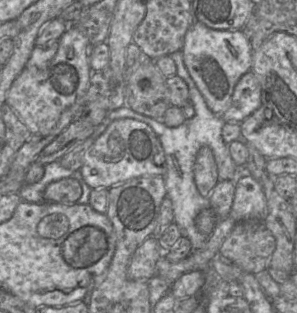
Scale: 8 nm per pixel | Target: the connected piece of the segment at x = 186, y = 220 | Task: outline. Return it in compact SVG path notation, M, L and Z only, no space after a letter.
M176 51L170 55L177 67L177 76L185 81L189 89L190 104L193 106L194 115L186 119L183 124L178 127L168 127L164 123L153 118L139 114L126 105L108 112L102 123L95 128L91 138L93 142L107 129L108 125L120 118L132 118L149 125L158 136L164 150L166 160L166 171L164 174L167 197L172 201L174 223L179 227L182 236L191 242L192 250L201 249L207 241L208 235L200 233L196 227L197 215L205 209L210 209L210 201L202 196L194 181L194 165L196 156L200 148L203 146L209 147L213 153L213 157L217 164L218 178L220 181L237 180L239 177L239 168L233 161L228 144L225 143L222 137L222 129L224 121L221 117L216 116L207 106L203 96L196 88L196 85L190 77L183 61L181 51Z

